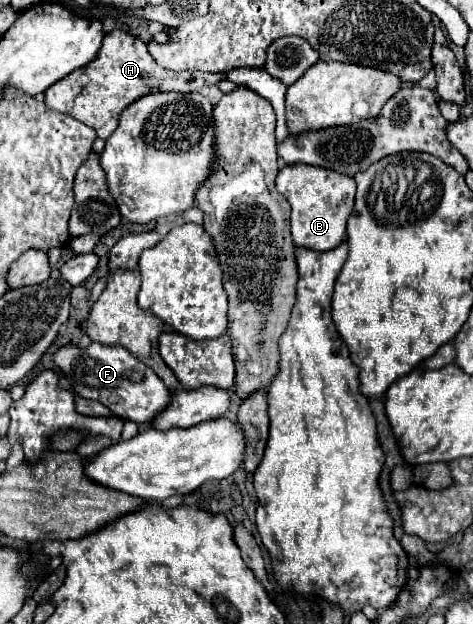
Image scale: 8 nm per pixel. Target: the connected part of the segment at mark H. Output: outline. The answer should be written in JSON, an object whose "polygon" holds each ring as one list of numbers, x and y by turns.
{"polygon":[[111,31,105,35,101,51,97,53,97,59,89,63,89,67,81,67,81,71,73,71,73,75,67,75,61,79,61,83,55,83,45,91,45,105,53,111,67,113,75,117,77,121,83,121,85,125,93,127,101,139,107,139,115,129,119,121,119,113,131,105,135,99,157,91,197,91,205,83,215,85,217,81,225,79,221,73,201,73,201,71,169,71,155,63,155,59,147,51,147,43,137,39,135,35,127,31]]}

